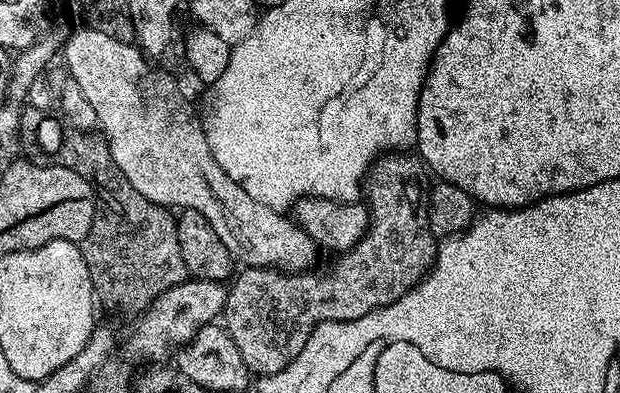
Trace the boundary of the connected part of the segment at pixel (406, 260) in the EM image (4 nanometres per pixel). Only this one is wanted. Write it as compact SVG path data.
M385 153L368 169L362 191L366 196L366 206L370 212L370 222L366 233L349 251L341 251L325 271L275 271L272 267L244 267L231 280L228 296L224 302L222 326L228 336L238 345L242 361L246 361L253 376L263 377L285 371L298 357L298 353L312 336L318 323L349 323L366 317L375 311L398 301L424 279L436 260L438 237L432 232L428 220L429 184L424 184L426 168L412 153Z

